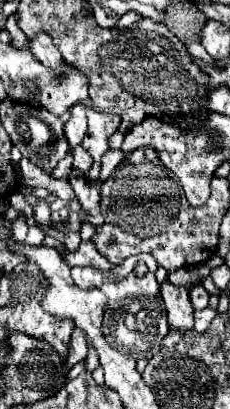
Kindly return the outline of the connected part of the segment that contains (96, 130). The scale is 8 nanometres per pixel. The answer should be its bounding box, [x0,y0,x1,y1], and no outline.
[83,111,119,185]

